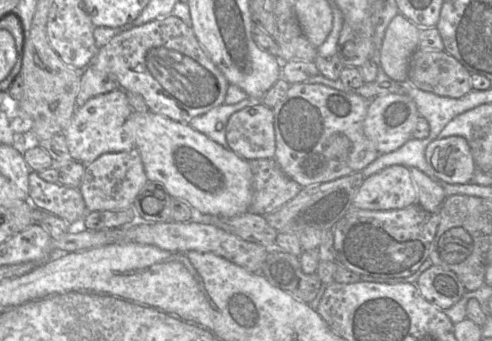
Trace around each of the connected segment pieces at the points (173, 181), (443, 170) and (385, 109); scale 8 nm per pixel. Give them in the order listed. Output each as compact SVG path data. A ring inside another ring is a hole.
M151 111L132 112L126 121L126 131L132 138L134 148L140 154L148 180L163 184L172 197L185 201L194 211L202 214L233 217L249 211L253 178L249 161L229 148L224 148L189 124L177 122Z
M460 136L433 140L425 158L434 175L448 184L467 184L476 169L469 145Z
M376 96L369 102L364 134L379 154L390 153L412 138L418 116L415 103L408 96Z

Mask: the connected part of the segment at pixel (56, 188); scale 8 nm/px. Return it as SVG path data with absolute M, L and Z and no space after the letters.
M36 171L30 172L28 181L29 201L35 208L63 219L70 226L82 223L87 210L78 188L46 182Z

